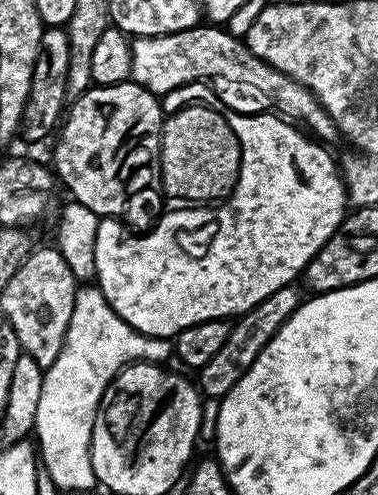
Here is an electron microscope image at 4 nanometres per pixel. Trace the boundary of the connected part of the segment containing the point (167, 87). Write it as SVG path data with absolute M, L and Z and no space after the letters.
M199 23L193 29L176 31L172 35L133 38L130 76L138 85L143 85L155 95L171 93L194 81L206 83L211 80L209 77L230 83L242 83L267 97L273 104L271 106L283 118L301 123L303 126L311 125L323 142L330 143L330 140L336 137L332 119L303 85L296 83L296 79L273 69L267 61L261 61L259 57L252 55L243 38L233 37L225 28L213 23Z

